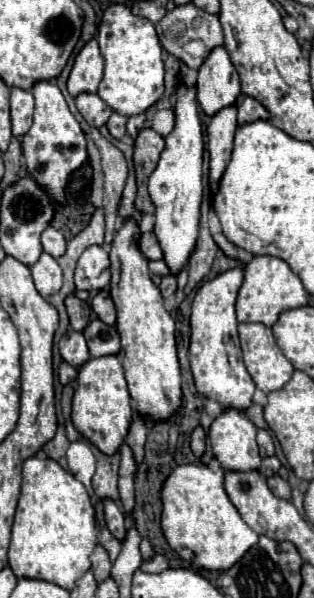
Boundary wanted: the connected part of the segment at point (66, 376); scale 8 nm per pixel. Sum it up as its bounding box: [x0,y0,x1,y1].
[58,361,78,385]

